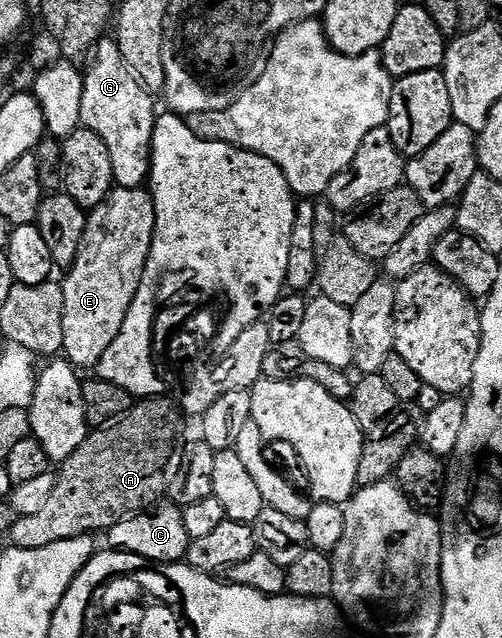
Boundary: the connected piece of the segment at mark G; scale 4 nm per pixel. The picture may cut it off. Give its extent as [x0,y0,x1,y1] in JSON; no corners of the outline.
[81,36,158,190]

